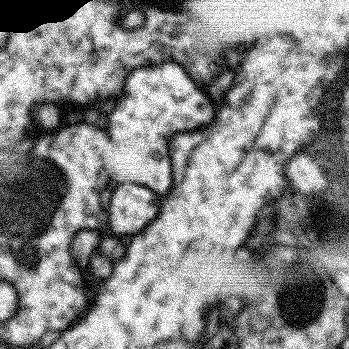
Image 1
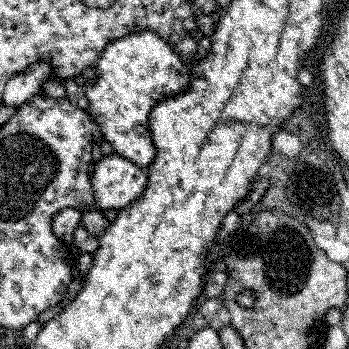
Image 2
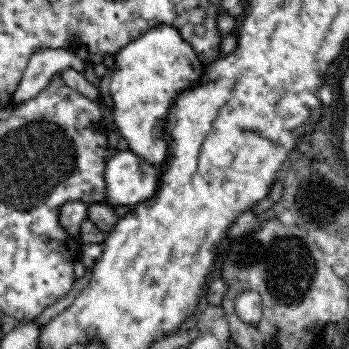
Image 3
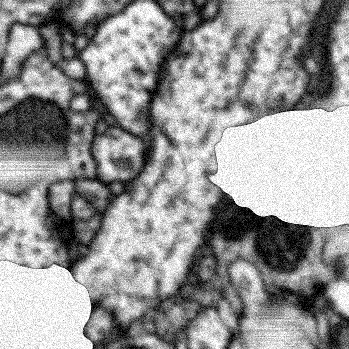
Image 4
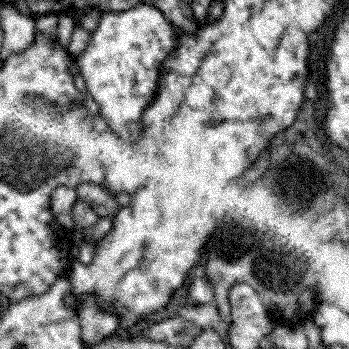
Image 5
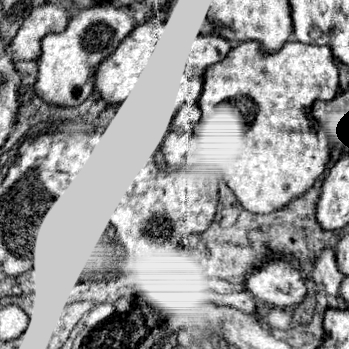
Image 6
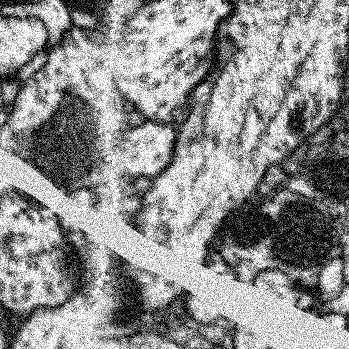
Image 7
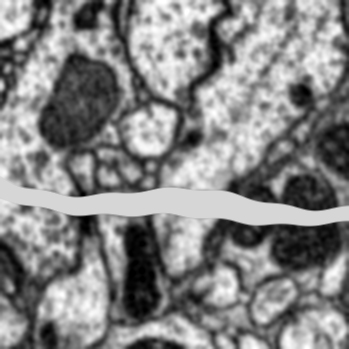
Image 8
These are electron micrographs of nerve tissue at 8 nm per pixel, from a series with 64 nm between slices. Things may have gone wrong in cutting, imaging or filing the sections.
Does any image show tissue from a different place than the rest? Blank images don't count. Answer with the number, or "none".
6

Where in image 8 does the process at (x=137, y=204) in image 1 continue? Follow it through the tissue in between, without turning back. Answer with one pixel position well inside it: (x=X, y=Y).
(x=150, y=134)

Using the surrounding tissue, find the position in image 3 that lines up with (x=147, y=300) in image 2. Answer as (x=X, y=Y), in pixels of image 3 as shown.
(x=149, y=299)

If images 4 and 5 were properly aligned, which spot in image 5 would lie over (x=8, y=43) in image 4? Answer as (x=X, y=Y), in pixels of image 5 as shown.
(x=6, y=39)

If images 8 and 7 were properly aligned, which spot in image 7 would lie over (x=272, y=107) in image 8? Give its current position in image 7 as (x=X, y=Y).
(x=269, y=127)

